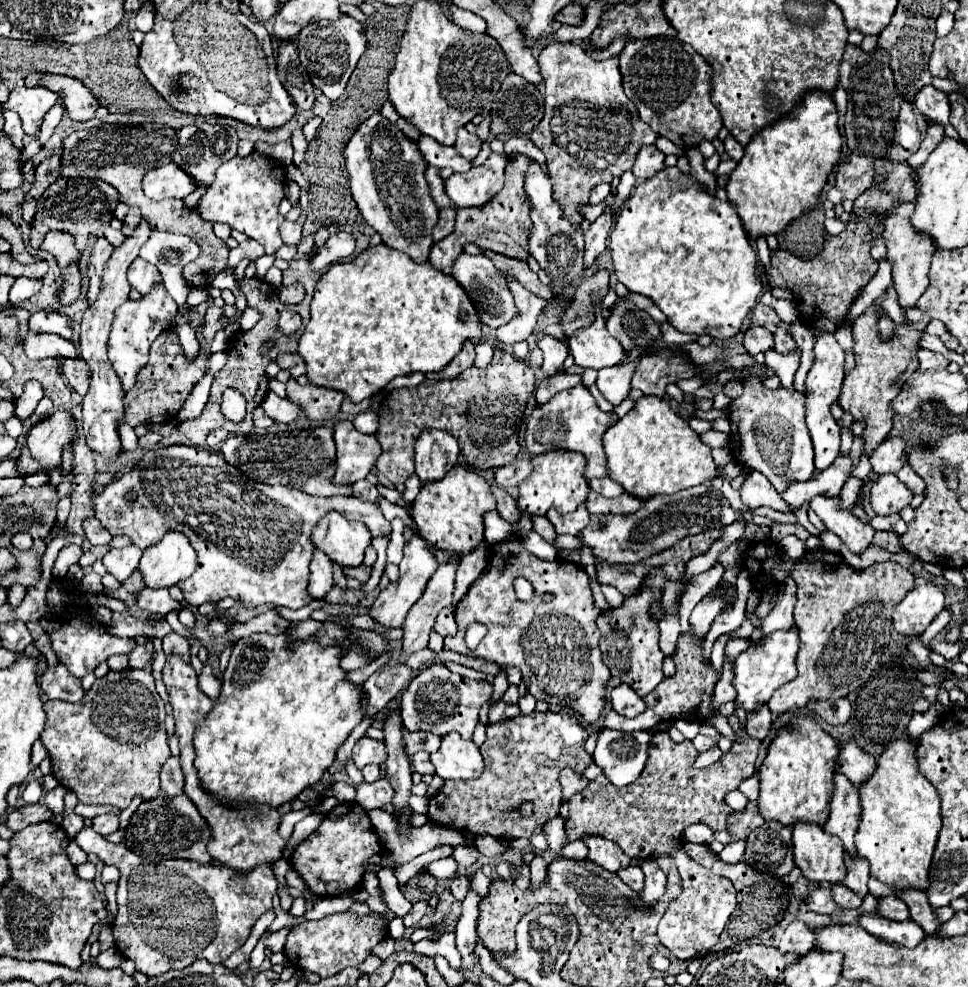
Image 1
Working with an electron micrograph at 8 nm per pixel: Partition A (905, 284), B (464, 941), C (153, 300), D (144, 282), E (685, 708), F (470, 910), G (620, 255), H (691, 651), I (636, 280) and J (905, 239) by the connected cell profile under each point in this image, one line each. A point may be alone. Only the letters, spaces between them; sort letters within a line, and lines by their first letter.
A J
B F
C
D
E H
G I

